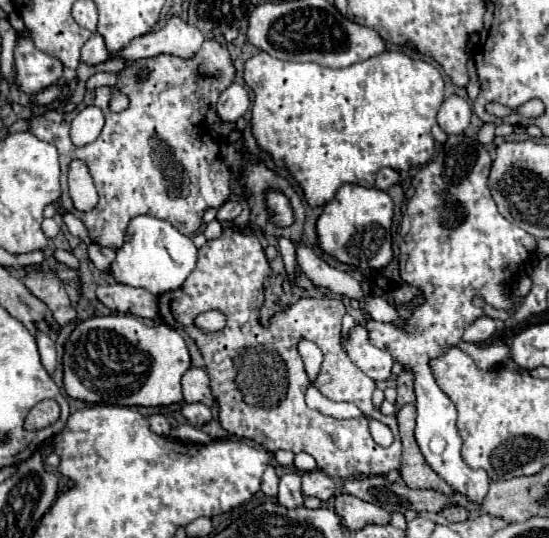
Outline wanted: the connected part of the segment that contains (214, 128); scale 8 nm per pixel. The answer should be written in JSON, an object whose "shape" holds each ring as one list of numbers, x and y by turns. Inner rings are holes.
{"shape":[[209,39,191,59,181,59,175,55,157,55,149,59,139,59,135,63,129,61,129,65,117,73,117,79,119,91,131,97,129,107,121,113,111,113,109,109,111,89,97,87,87,89,83,103,71,113,47,111,39,117,29,119,29,131,35,137,57,147,63,189,61,203,67,209,67,213,73,213,85,223,93,243,117,251,119,247,115,245,123,243,129,219,133,219,135,215,153,215,157,219,165,219,173,223,173,227,177,227,183,235,191,237,199,231,205,209,217,209,219,205,223,205,233,193,231,184,237,183,245,191,251,209,251,225,255,229,261,229,267,237,291,239,297,245,297,265,313,281,313,285,329,289,331,293,349,299,357,299,361,305,361,313,369,315,375,321,403,323,403,317,383,297,363,291,361,281,357,281,345,271,331,267,329,263,319,259,319,255,313,249,301,245,305,221,301,197,295,193,287,179,267,169,267,165,261,159,251,161,251,153,247,151,242,132,237,129,236,123,225,123,219,119,215,109,217,97,235,79,235,67,225,45,221,45,215,39],[139,69,149,69,149,77,143,83,139,83,135,77],[89,105,103,109,105,127,93,143,83,145,83,149,77,149,69,139,69,127,73,117],[73,159,83,159,87,163,87,169,99,193,99,203,87,213,77,211,67,193,67,171],[257,187,277,187,291,199,291,205,295,207,295,223,291,227,281,229,269,223,269,213,265,211,263,199,265,189]]}

